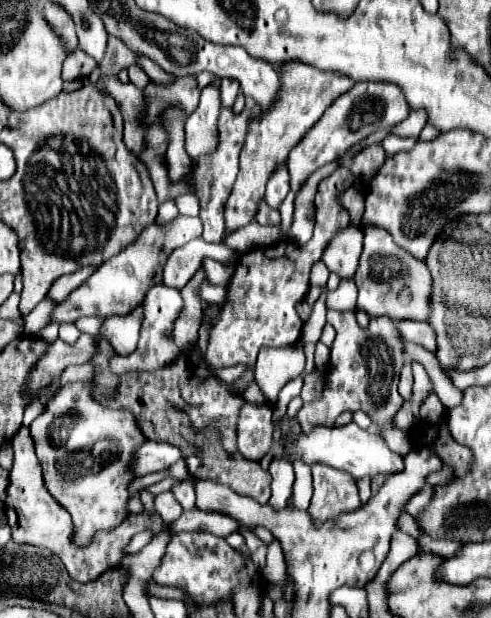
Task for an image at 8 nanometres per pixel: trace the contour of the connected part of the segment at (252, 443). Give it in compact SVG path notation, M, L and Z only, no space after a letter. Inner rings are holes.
M243 405L237 417L237 451L251 461L259 461L271 449L271 409L265 405Z

